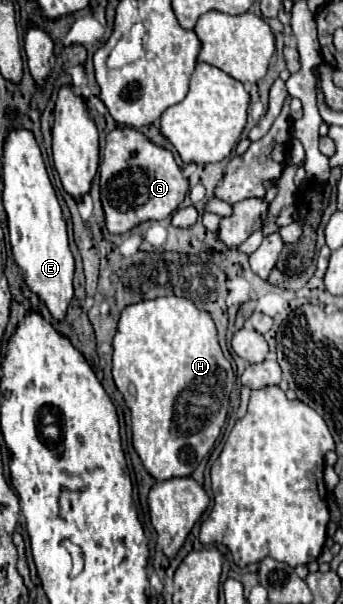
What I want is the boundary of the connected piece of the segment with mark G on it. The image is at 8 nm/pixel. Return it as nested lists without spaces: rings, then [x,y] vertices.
[[[115,128],[107,134],[101,162],[101,202],[107,216],[107,228],[123,234],[145,220],[163,220],[183,202],[189,180],[181,174],[171,150],[153,144],[135,128]]]

